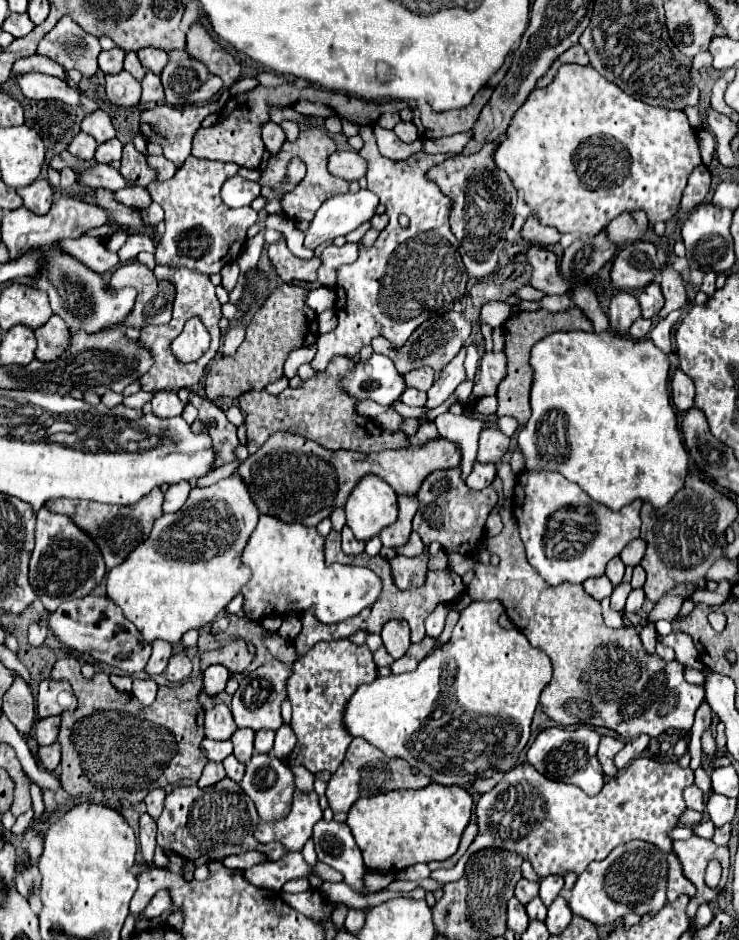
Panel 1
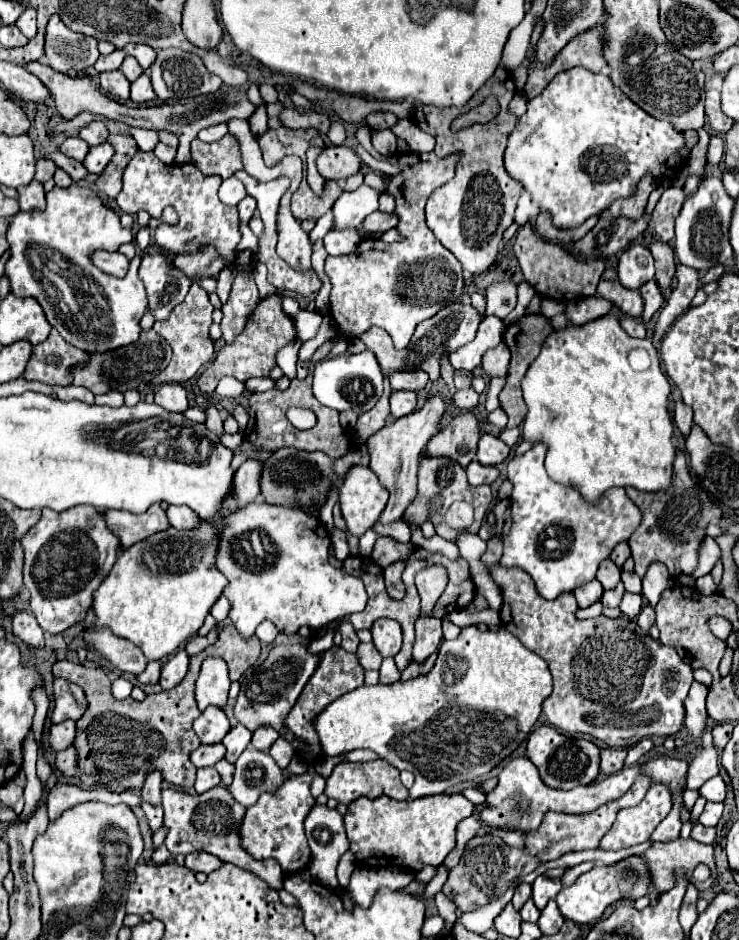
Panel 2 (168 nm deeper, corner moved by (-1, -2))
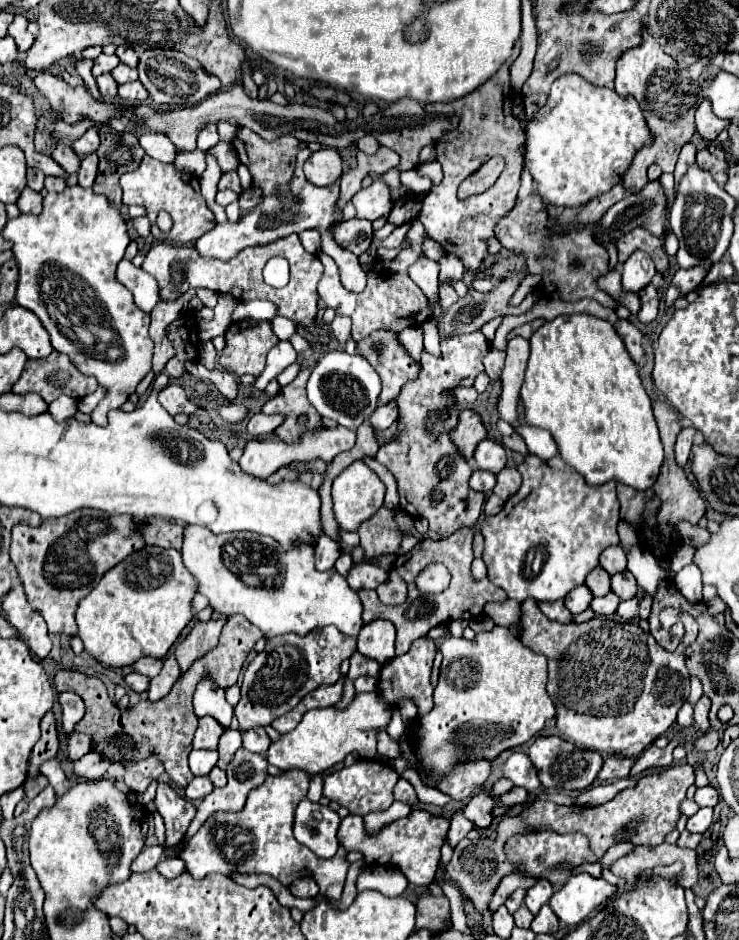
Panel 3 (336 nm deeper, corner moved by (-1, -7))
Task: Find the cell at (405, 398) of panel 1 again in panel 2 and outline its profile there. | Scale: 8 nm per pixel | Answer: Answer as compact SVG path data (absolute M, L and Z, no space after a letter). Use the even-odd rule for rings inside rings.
M393 391L389 397L389 403L391 403L391 415L397 419L403 415L409 415L415 409L417 397L413 391Z

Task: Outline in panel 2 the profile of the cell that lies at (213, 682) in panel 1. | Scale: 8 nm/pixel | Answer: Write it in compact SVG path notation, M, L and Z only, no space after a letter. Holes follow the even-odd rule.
M207 657L201 665L201 673L195 681L197 707L201 711L209 705L223 709L227 705L229 685L231 685L231 681L227 677L227 665L219 657Z

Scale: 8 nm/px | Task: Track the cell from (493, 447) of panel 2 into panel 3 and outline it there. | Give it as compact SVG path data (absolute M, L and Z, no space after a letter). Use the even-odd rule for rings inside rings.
M487 438L487 440L479 442L479 446L475 450L475 462L477 462L479 470L489 470L493 474L499 474L507 462L505 448L499 442L493 442Z

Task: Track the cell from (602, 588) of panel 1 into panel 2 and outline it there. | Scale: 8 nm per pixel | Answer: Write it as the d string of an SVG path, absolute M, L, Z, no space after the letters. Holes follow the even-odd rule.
M593 579L593 581L589 581L587 585L575 589L573 595L575 595L575 599L577 599L577 605L583 609L583 607L589 607L589 605L593 605L593 603L599 601L599 597L603 595L603 587L599 585L599 581Z

